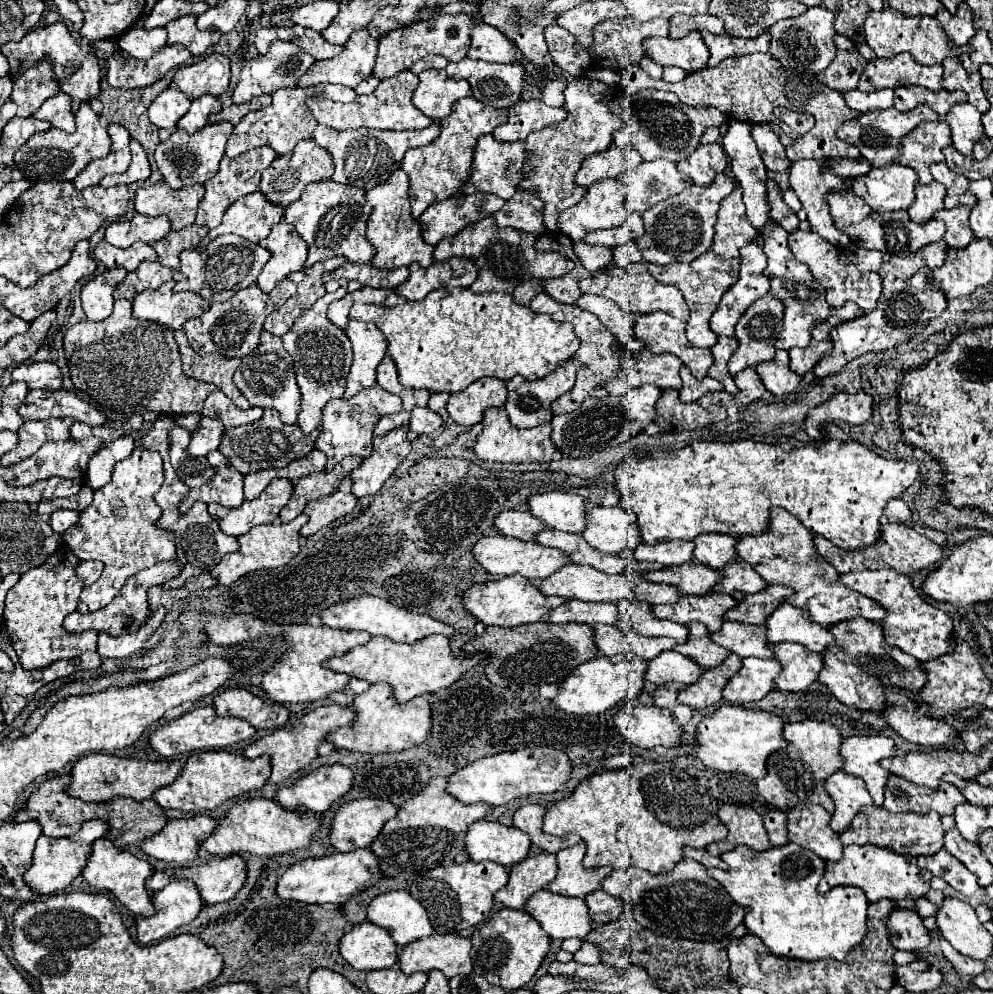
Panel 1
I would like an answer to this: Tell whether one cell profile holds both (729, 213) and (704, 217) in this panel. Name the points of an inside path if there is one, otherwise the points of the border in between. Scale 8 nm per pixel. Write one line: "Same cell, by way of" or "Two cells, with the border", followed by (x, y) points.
Two cells, with the border (674, 263), (694, 261), (703, 253), (709, 251), (714, 241), (714, 226), (721, 201), (731, 194), (731, 191), (734, 189), (735, 180)

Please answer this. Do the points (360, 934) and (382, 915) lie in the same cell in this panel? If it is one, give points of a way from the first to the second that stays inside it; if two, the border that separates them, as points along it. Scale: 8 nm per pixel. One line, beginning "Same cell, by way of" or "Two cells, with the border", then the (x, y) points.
Two cells, with the border (368, 920), (386, 929), (391, 934), (399, 951)

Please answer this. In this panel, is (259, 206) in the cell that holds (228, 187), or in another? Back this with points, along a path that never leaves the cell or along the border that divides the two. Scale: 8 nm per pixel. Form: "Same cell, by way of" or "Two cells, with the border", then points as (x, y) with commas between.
Two cells, with the border (210, 230), (219, 225), (229, 205), (238, 201), (241, 197), (259, 190)

